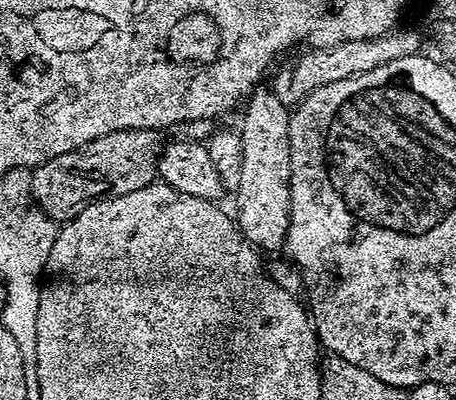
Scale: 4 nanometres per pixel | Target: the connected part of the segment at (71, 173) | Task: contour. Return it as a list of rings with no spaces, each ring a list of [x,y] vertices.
[[[119,129],[110,131],[110,135],[90,139],[90,143],[82,143],[82,147],[66,151],[66,155],[54,155],[54,159],[31,170],[32,198],[53,221],[67,223],[93,201],[130,195],[130,191],[139,191],[142,187],[153,184],[160,172],[160,157],[164,153],[165,144],[165,134],[159,129]]]

